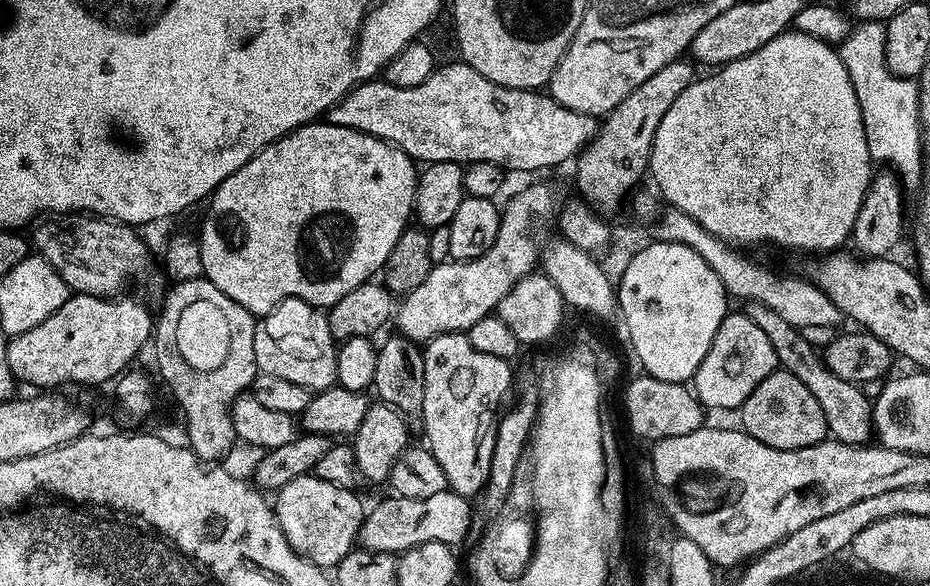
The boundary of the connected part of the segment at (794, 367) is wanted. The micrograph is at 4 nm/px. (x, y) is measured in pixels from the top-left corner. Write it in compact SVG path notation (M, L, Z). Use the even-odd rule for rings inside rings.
M750 300L743 305L742 311L745 316L752 319L754 326L760 327L765 332L766 338L770 338L770 346L774 346L777 365L783 371L794 374L798 378L798 382L802 382L802 386L806 386L806 390L810 390L810 394L814 394L818 406L822 406L822 414L826 418L826 426L828 427L828 436L833 440L841 440L843 444L868 444L873 439L874 429L872 426L873 401L870 396L868 400L867 394L864 393L867 391L859 384L851 384L838 378L838 374L834 374L834 370L830 370L824 364L823 355L817 349L812 348L805 338L802 338L800 329L790 322L786 322L786 318L778 318L778 314L774 314L774 310L770 310L770 306L762 306L762 302Z

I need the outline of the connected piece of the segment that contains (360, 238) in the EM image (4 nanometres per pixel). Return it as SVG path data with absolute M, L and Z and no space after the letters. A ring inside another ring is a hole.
M327 122L304 124L292 132L287 132L285 136L278 138L270 146L266 146L258 155L250 158L250 162L246 162L246 166L242 166L237 172L230 174L230 178L226 178L220 183L216 191L212 193L206 204L208 213L204 216L204 225L200 228L200 234L198 233L202 266L204 267L203 279L218 286L218 290L222 290L222 294L226 294L226 298L234 298L234 302L238 302L238 306L242 306L257 318L267 316L286 298L305 300L308 304L315 304L321 310L327 310L342 298L346 298L346 294L350 294L350 290L369 283L375 277L372 275L376 271L377 275L383 269L387 256L413 219L417 179L418 168L412 157L407 156L401 148L396 148L387 140L379 140L378 137L365 132Z

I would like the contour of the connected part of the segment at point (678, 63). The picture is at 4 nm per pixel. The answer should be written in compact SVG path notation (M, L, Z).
M691 59L671 60L662 70L646 78L642 85L635 87L614 110L599 121L596 135L575 157L576 186L578 191L595 209L602 214L612 212L620 199L639 182L645 179L652 158L652 143L658 124L674 103L674 98L686 90L694 79L694 64Z

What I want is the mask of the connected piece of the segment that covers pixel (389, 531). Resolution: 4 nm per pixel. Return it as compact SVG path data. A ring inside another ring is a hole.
M445 490L433 494L430 498L406 498L405 496L393 495L392 500L384 500L367 509L364 521L360 527L359 543L370 552L390 552L399 554L408 548L418 546L422 542L442 542L449 546L463 545L466 538L466 530L470 530L470 518L472 517L473 505L469 497L459 496L458 493Z

